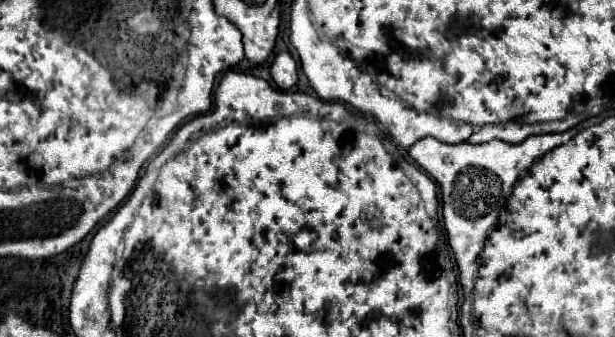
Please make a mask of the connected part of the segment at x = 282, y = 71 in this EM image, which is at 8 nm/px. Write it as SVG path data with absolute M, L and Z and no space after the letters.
M279 53L271 65L271 77L279 89L291 89L297 83L297 63L289 53Z

